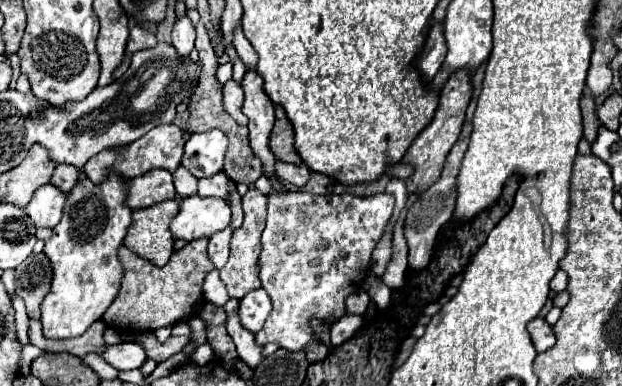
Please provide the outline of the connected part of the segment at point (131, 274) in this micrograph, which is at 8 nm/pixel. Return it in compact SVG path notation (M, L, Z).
M207 237L187 243L183 249L175 251L169 263L161 269L135 255L127 247L121 247L119 261L125 267L125 277L115 303L111 303L103 315L107 327L117 331L133 329L133 333L155 331L159 327L183 321L187 315L197 315L203 303L203 279L213 269L213 263L207 257L207 243Z

